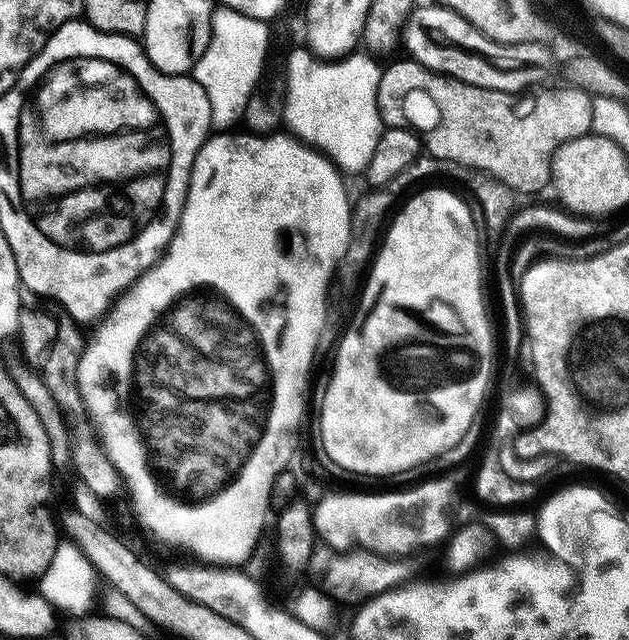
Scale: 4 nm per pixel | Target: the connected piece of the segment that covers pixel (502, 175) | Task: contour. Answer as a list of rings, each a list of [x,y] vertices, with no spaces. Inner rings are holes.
[[[414,59],[406,60],[392,60],[392,65],[388,69],[386,66],[379,74],[377,107],[380,122],[393,129],[414,129],[421,138],[422,148],[430,156],[436,157],[438,161],[452,161],[470,169],[485,171],[501,179],[501,183],[515,190],[516,194],[539,193],[543,188],[546,190],[551,184],[551,160],[557,147],[569,139],[583,137],[591,132],[592,96],[585,90],[570,87],[540,88],[526,95],[516,95],[470,85],[456,77],[435,73]]]

